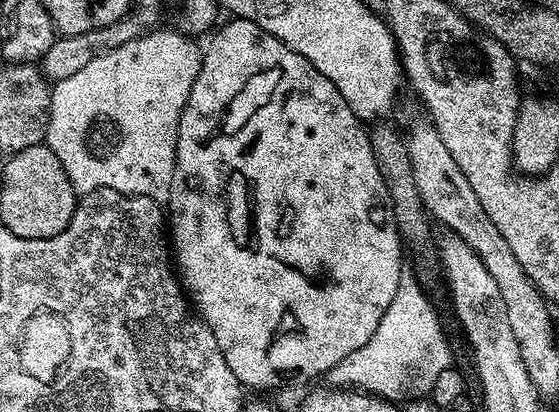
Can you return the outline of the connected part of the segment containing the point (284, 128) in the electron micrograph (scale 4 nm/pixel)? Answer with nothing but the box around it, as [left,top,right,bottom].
[167,17,403,392]

